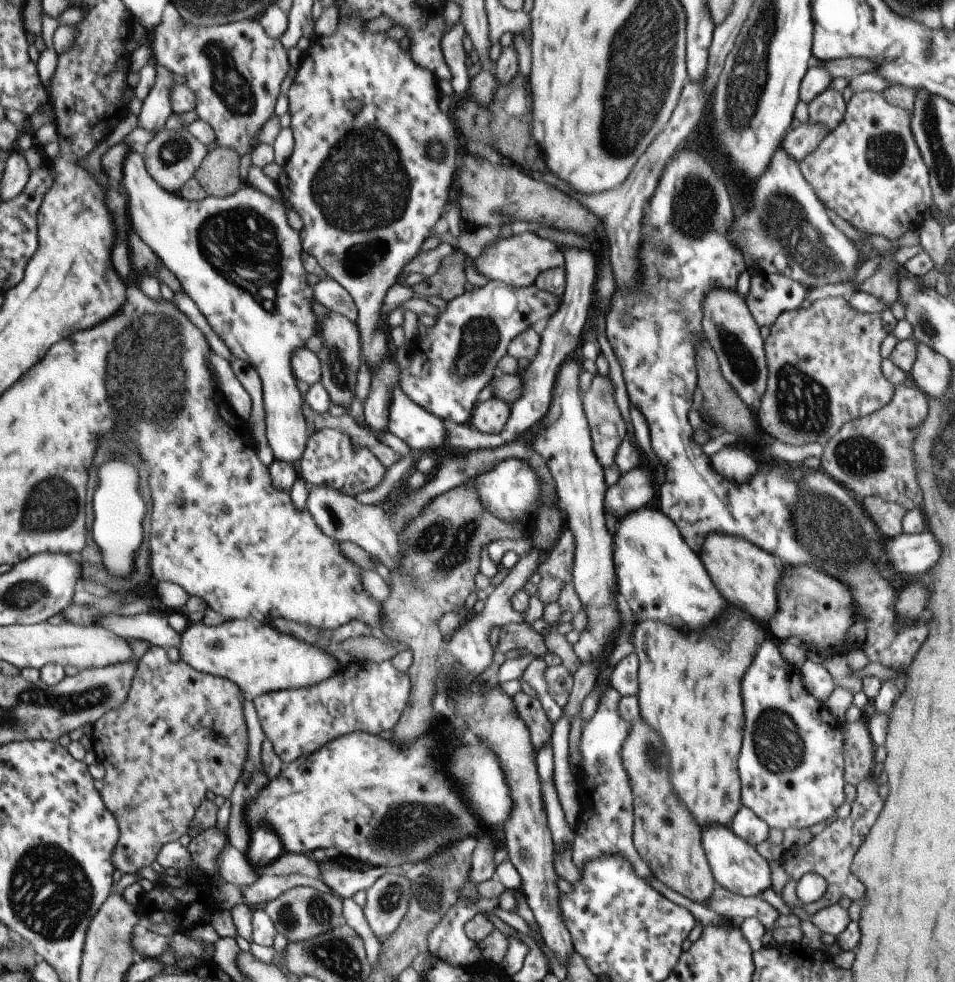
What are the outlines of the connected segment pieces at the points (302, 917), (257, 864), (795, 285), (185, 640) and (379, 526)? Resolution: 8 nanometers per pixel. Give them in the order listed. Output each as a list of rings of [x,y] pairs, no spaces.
[[[309,886],[289,888],[269,902],[266,902],[263,912],[269,916],[276,932],[285,936],[288,942],[308,940],[313,936],[323,934],[344,923],[342,916],[342,900],[336,895],[319,892]]]
[[[261,824],[261,828],[251,829],[245,858],[253,868],[259,870],[271,864],[282,853],[281,840],[275,836],[269,826]]]
[[[759,271],[751,276],[744,301],[757,326],[771,327],[781,312],[806,303],[806,292],[805,287],[791,278],[782,275],[770,277]]]
[[[255,618],[226,619],[217,626],[191,623],[180,635],[179,659],[193,670],[233,682],[244,698],[319,684],[335,674],[339,662],[328,649],[305,643],[290,634],[279,634],[271,624]]]
[[[307,487],[305,508],[313,518],[316,528],[329,539],[337,543],[344,541],[355,543],[369,555],[377,557],[388,571],[399,568],[401,548],[397,544],[396,532],[389,524],[390,515],[385,513],[381,506],[360,504],[354,497],[335,492],[333,488]]]

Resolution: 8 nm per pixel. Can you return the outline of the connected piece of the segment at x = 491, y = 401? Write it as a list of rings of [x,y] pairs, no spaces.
[[[494,397],[478,401],[471,412],[469,424],[478,432],[495,435],[504,431],[509,412],[509,404]]]

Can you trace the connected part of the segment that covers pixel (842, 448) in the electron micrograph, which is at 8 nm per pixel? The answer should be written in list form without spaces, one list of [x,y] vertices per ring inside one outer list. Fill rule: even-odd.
[[[895,384],[891,400],[867,416],[843,424],[834,436],[823,444],[820,470],[838,484],[845,486],[858,500],[877,496],[895,501],[909,511],[922,507],[922,495],[917,484],[913,442],[917,428],[927,416],[926,396],[915,386]]]

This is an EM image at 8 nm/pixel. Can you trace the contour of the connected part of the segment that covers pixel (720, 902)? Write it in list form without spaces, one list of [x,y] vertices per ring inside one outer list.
[[[718,885],[713,888],[711,896],[704,901],[705,906],[721,916],[731,918],[735,924],[741,924],[746,917],[757,919],[764,927],[769,927],[779,918],[775,908],[757,897],[741,897]]]

